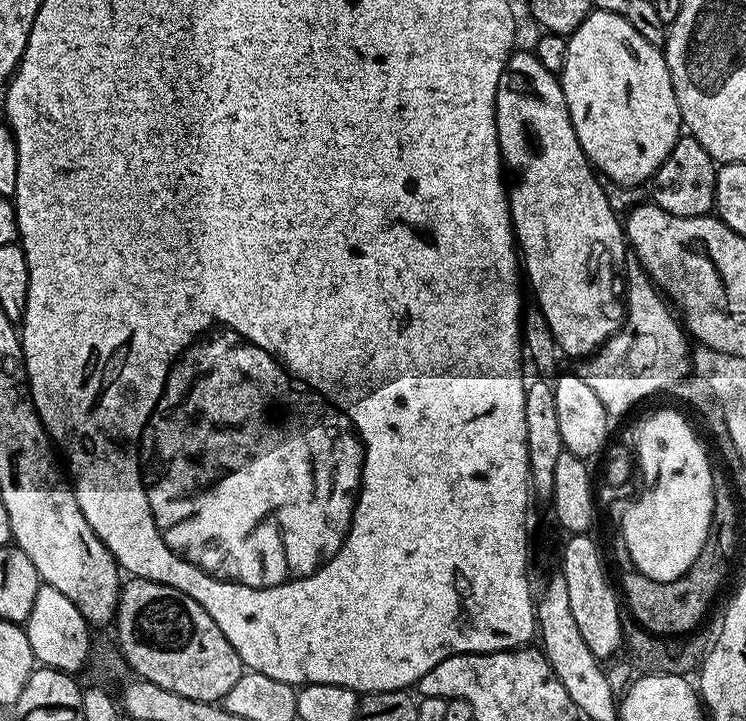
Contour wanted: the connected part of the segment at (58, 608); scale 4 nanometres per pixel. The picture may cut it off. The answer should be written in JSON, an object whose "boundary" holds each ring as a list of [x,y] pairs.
{"boundary":[[[41,583],[38,595],[34,597],[34,608],[30,610],[26,631],[30,638],[30,650],[34,650],[37,661],[43,667],[76,674],[86,662],[90,625],[80,613],[80,608],[74,606],[66,594],[54,590],[54,586]]]}

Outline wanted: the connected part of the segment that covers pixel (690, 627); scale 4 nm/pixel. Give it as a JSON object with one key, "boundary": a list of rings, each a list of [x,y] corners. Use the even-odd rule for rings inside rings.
{"boundary":[[[715,543],[704,545],[698,558],[678,578],[660,584],[660,592],[644,592],[644,576],[635,570],[621,578],[622,600],[627,611],[639,622],[647,632],[655,632],[657,636],[683,636],[701,627],[700,619],[708,612],[720,583],[724,580],[725,553]]]}

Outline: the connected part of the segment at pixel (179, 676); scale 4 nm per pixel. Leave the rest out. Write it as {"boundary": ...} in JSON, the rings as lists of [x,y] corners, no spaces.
{"boundary":[[[128,578],[123,581],[120,599],[116,601],[115,639],[126,665],[139,679],[148,680],[160,688],[183,696],[184,698],[209,702],[223,701],[224,695],[242,678],[246,671],[242,658],[230,642],[226,642],[226,634],[218,630],[218,625],[194,598],[182,594],[182,590],[174,590],[174,586],[166,586],[162,582]]]}

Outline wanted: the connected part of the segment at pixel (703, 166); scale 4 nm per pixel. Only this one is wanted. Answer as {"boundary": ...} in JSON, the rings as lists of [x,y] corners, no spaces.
{"boundary":[[[681,135],[674,150],[670,150],[666,162],[662,162],[662,166],[658,166],[658,170],[652,175],[651,203],[657,204],[670,214],[680,215],[683,219],[709,215],[716,206],[717,167],[717,161],[710,154],[706,154],[706,150],[702,150],[702,146],[693,136]]]}

